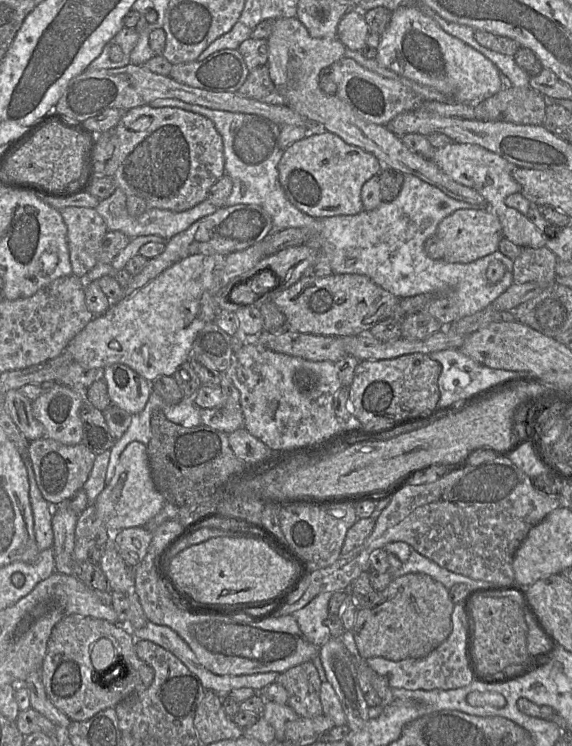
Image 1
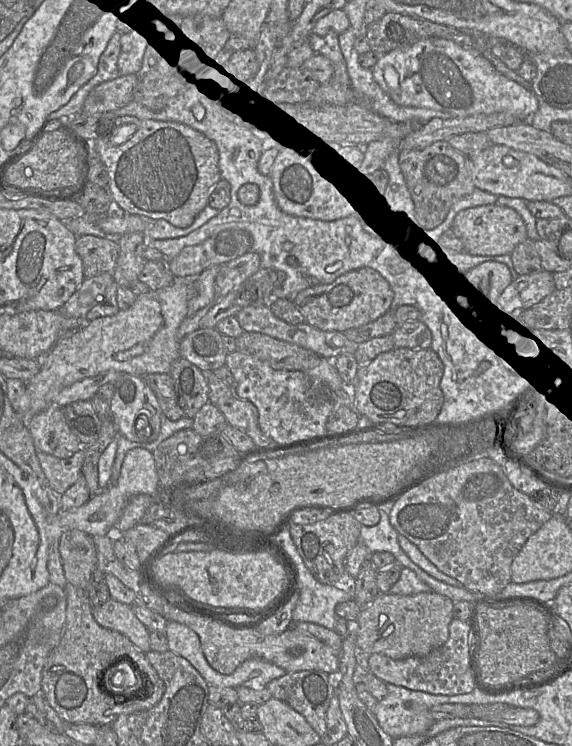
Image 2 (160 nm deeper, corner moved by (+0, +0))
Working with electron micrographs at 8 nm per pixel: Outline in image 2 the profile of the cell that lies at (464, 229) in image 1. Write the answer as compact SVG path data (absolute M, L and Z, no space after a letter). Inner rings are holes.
M498 204L477 206L460 211L454 218L452 230L458 231L470 255L499 256L510 254L527 236L525 223L512 208Z

